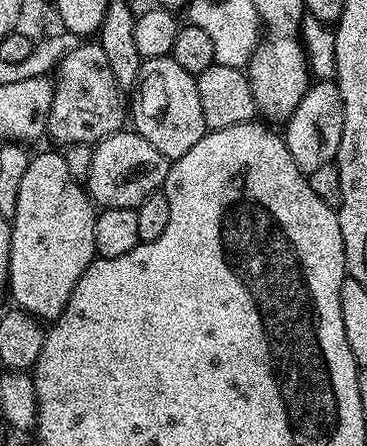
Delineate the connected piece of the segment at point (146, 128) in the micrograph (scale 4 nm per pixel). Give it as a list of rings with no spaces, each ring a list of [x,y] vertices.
[[[171,56],[143,59],[140,64],[140,81],[136,83],[134,93],[136,99],[133,102],[131,99],[130,102],[131,125],[135,132],[152,144],[162,156],[169,160],[181,158],[186,156],[186,152],[190,152],[190,148],[194,148],[194,144],[198,144],[198,140],[202,140],[206,127],[202,120],[202,104],[198,101],[195,77],[186,72],[186,68],[182,68]]]

